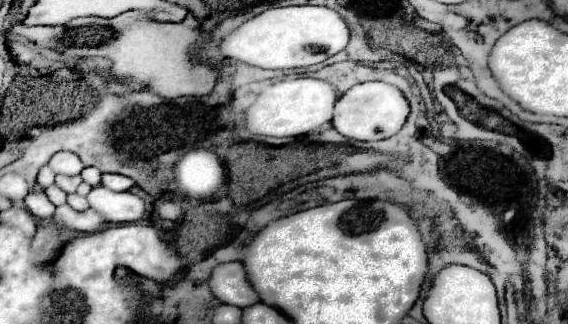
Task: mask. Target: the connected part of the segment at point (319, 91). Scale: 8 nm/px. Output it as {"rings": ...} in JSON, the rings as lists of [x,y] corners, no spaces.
{"rings":[[[297,77],[285,79],[269,85],[261,91],[255,103],[245,111],[247,131],[255,135],[269,135],[269,137],[301,137],[311,133],[313,129],[321,127],[323,123],[331,121],[335,109],[335,89],[321,79],[311,77]]]}

